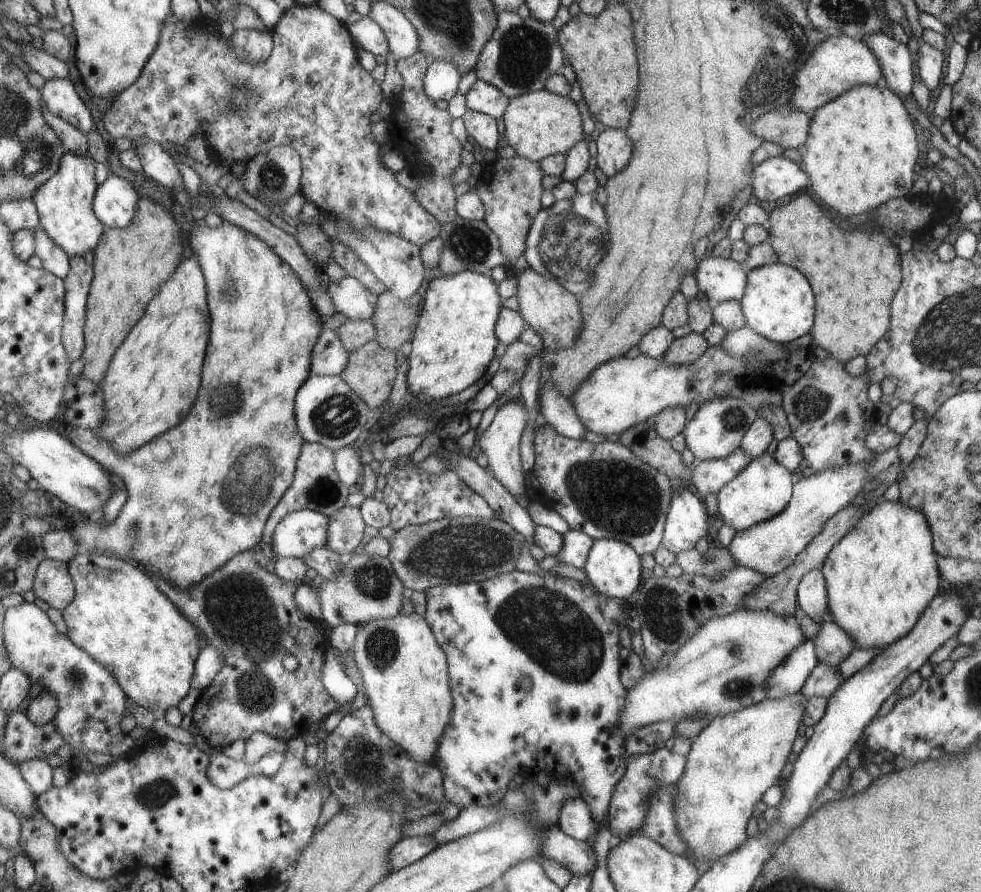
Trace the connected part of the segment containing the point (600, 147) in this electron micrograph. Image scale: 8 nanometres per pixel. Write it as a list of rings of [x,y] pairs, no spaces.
[[[606,127],[599,133],[596,142],[596,165],[608,178],[617,174],[631,156],[631,142],[623,130]]]

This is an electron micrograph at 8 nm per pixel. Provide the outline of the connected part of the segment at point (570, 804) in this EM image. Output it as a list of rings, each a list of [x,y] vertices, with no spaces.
[[[579,796],[563,801],[557,824],[566,835],[580,841],[585,841],[586,836],[598,826],[590,817],[588,806]]]

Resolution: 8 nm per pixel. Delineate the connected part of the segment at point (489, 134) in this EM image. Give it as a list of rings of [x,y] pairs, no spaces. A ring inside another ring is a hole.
[[[467,109],[461,116],[469,142],[487,150],[497,149],[499,132],[495,127],[495,119],[485,113]]]

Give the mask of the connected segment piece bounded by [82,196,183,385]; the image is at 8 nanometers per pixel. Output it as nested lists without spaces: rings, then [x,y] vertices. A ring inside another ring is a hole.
[[[147,196],[139,199],[135,218],[129,226],[106,228],[100,243],[94,248],[94,281],[88,296],[88,318],[85,325],[86,349],[84,355],[83,376],[101,385],[113,355],[132,332],[133,327],[143,318],[151,300],[159,294],[161,288],[176,272],[181,264],[181,228],[175,222],[173,214]]]

